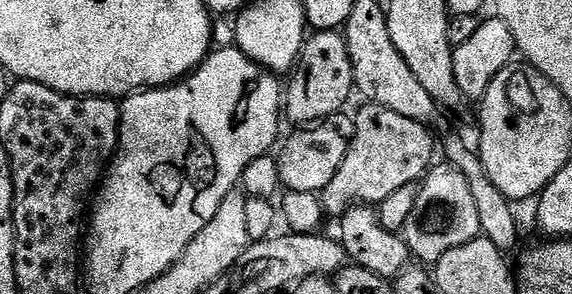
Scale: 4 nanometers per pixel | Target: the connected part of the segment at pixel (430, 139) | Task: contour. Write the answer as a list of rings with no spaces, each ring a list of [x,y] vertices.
[[[367,103],[359,112],[354,112],[355,136],[349,145],[349,153],[345,153],[345,161],[341,169],[329,181],[329,185],[321,193],[323,210],[328,216],[344,215],[356,205],[378,205],[397,193],[397,189],[405,189],[410,183],[418,184],[432,166],[435,151],[437,155],[437,139],[430,135],[428,128],[417,121],[409,121],[409,117],[401,117],[393,113],[393,109],[385,109],[376,103]]]

